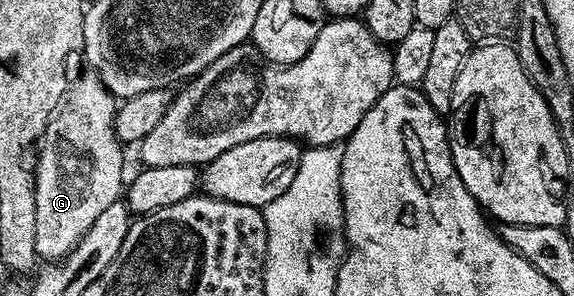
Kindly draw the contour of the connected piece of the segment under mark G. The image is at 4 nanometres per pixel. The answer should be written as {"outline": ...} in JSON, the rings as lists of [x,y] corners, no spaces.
{"outline":[[[95,72],[73,84],[60,105],[46,123],[44,134],[38,142],[36,154],[36,256],[44,259],[64,259],[91,229],[91,224],[102,211],[121,196],[124,177],[124,153],[122,143],[116,138],[117,98],[113,90],[100,82]]]}

